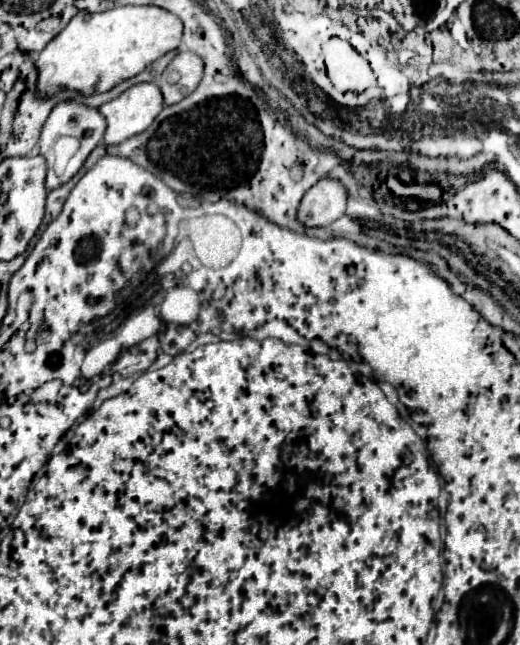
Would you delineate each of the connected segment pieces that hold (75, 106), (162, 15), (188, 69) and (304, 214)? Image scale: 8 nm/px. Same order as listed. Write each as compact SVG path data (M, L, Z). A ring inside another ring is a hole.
M61 101L61 103L57 103L57 105L53 107L51 115L47 117L47 121L45 121L45 125L43 125L41 139L39 139L41 155L47 159L47 167L49 167L49 171L47 171L47 189L55 189L55 187L67 183L67 181L83 167L83 163L85 163L85 159L89 157L89 153L101 143L103 133L105 133L105 127L107 127L105 117L103 117L103 115L99 113L99 109L95 109L95 107L87 107L87 105L81 105L81 103L77 103L77 101ZM63 135L77 137L77 139L81 141L81 147L79 147L77 155L69 161L65 173L63 173L61 177L57 177L55 171L53 171L53 145L55 145L55 141L57 141L59 137L63 137Z
M155 5L113 7L103 13L79 11L37 55L37 89L43 95L53 95L59 89L75 89L83 95L91 95L95 91L103 93L121 81L135 77L165 53L177 49L181 37L181 19Z
M181 51L163 71L159 79L159 89L163 93L165 105L179 103L183 97L191 95L203 77L203 59L191 51Z
M325 177L317 181L299 205L299 221L307 227L325 227L345 215L349 193L337 179Z

